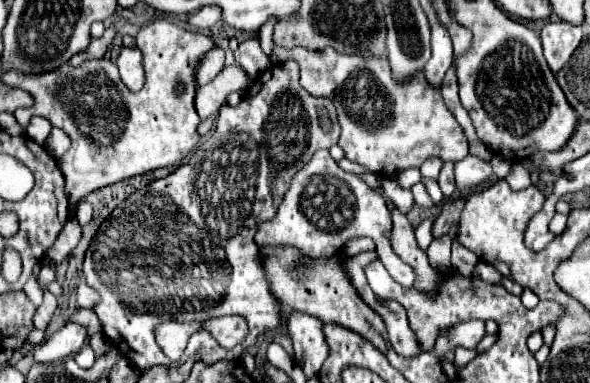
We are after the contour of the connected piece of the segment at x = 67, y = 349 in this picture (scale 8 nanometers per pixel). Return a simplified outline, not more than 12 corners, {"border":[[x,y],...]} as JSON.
{"border":[[68,322],[44,344],[34,360],[45,363],[74,356],[86,326]]}

